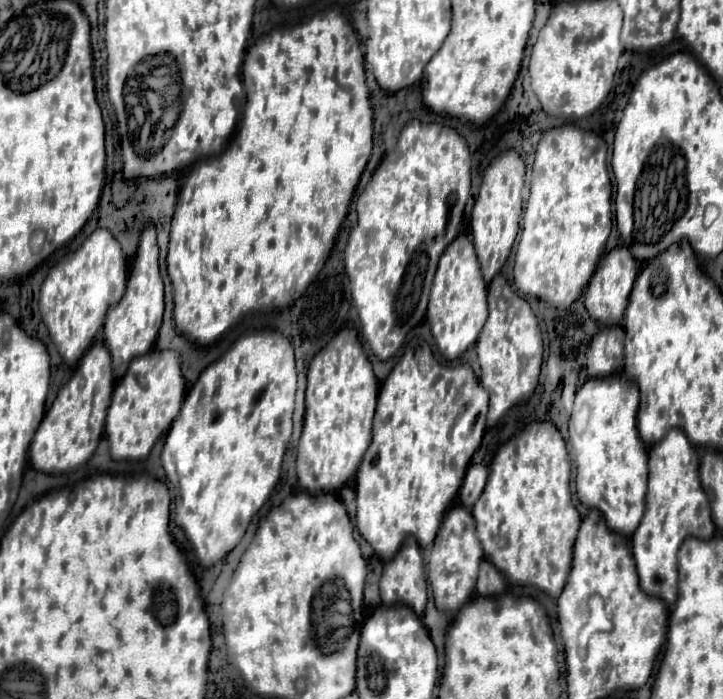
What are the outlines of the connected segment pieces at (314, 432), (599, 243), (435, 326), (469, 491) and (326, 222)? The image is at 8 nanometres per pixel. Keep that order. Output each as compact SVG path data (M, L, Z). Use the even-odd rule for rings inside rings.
M351 329L339 331L335 339L313 357L307 373L307 411L297 451L297 477L309 495L339 491L359 469L371 445L377 395L379 381L373 375L357 333Z
M571 125L543 133L515 255L515 285L521 293L567 309L587 287L613 227L613 185L605 161L607 145L595 133Z
M459 235L439 259L431 287L427 321L439 351L451 361L459 359L477 343L477 337L487 321L487 287L483 283L479 261L475 259L475 247L469 235Z
M471 465L467 475L465 475L465 481L461 485L461 491L459 491L459 503L467 509L471 509L479 495L483 493L483 487L485 487L485 481L487 481L487 467L481 467L481 465Z
M339 9L323 11L299 27L273 31L273 33L269 33L269 37L257 41L245 57L243 85L247 91L247 105L243 111L243 119L241 119L235 135L229 141L229 147L221 155L203 159L201 163L193 165L189 169L189 173L183 181L183 187L179 191L177 209L175 209L175 215L171 221L167 271L169 271L171 283L173 283L175 325L177 325L179 333L193 339L197 345L215 343L247 311L261 311L261 309L271 311L277 307L289 307L307 291L307 287L317 279L317 275L321 273L321 269L325 267L325 263L329 259L329 253L335 245L341 223L347 217L351 197L357 189L359 177L371 157L371 147L373 147L373 111L371 111L369 89L365 85L363 55L359 49L357 33L353 31L349 19Z

